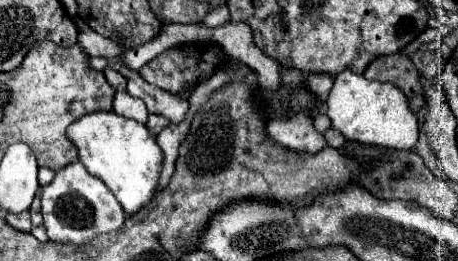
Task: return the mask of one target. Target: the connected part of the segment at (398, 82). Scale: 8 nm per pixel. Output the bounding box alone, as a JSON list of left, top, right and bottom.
[363,52,425,112]

